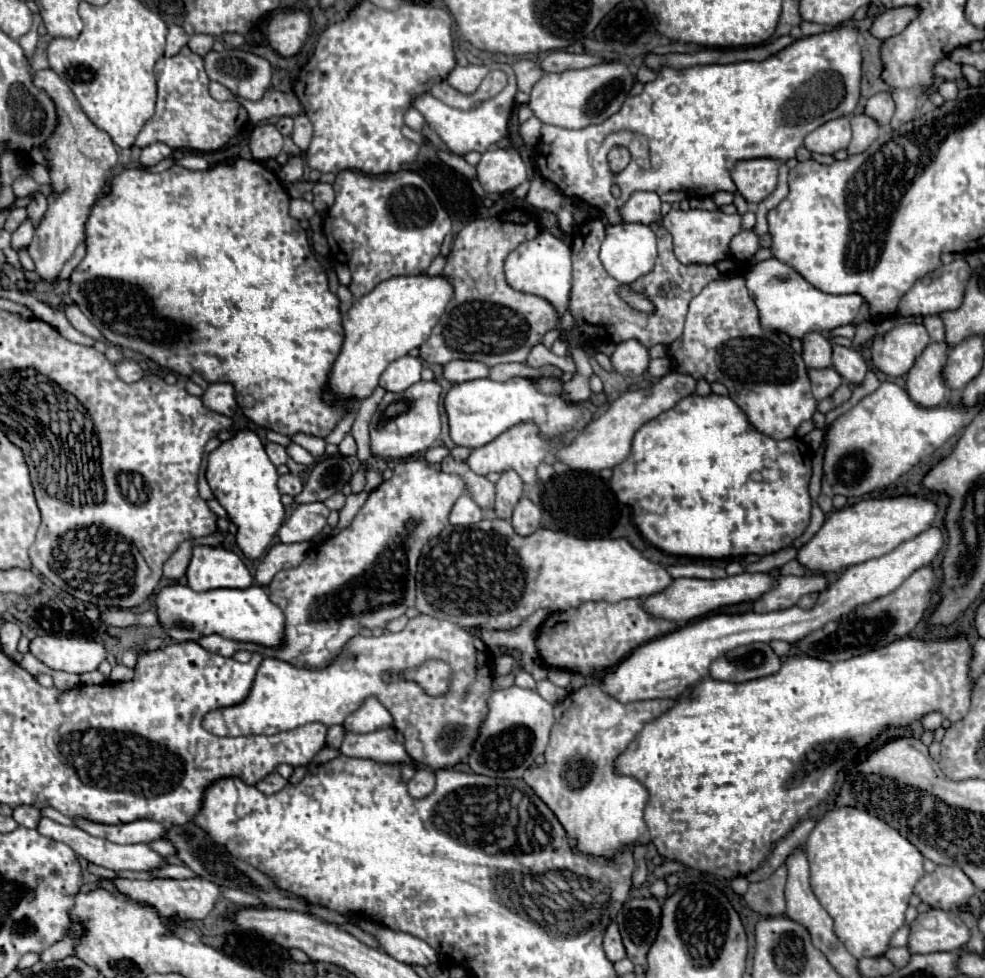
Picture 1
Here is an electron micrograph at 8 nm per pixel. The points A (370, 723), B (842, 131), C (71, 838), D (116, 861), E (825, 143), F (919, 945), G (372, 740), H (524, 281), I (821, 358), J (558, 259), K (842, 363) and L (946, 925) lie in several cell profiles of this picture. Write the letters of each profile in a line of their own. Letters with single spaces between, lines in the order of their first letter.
A
B E
C D
F L
G
H J
I
K

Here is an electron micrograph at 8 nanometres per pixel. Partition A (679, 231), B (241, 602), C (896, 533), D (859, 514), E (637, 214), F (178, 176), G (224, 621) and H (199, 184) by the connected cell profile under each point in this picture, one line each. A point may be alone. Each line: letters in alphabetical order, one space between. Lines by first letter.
A
B G
C D
E
F H

